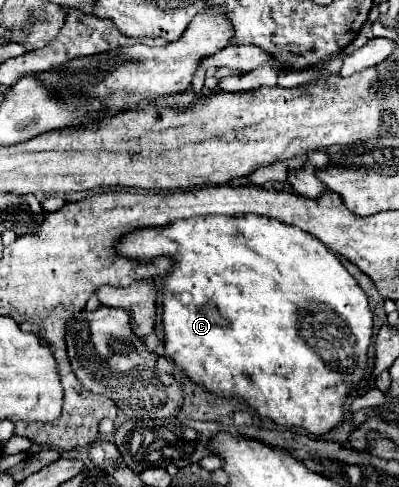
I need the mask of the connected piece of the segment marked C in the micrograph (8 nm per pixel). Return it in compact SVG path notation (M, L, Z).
M240 215L240 217L192 217L192 219L176 219L166 227L144 227L122 235L114 243L114 251L122 257L134 261L152 261L156 257L172 259L172 269L164 277L164 295L176 303L162 303L162 329L164 329L164 349L166 355L182 369L194 383L206 387L208 391L222 397L238 397L252 405L262 417L272 419L282 427L304 427L312 435L324 435L332 427L336 427L346 415L342 413L346 389L358 389L360 383L368 381L368 347L372 343L372 311L368 307L366 293L358 287L356 279L344 269L340 259L324 245L320 239L300 231L296 227L288 227L278 219L268 219L260 215Z

